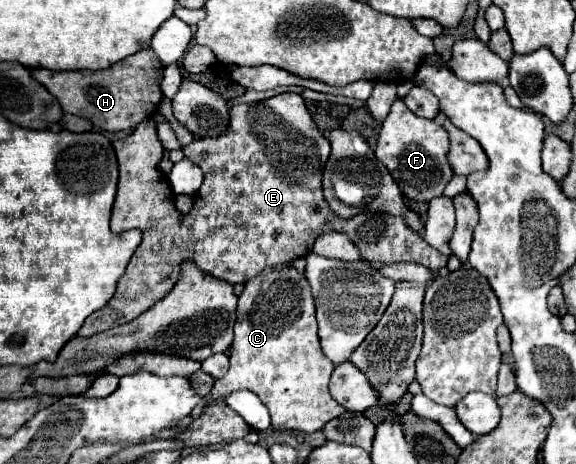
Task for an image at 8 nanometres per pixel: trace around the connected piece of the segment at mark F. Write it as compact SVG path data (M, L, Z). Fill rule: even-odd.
M397 100L391 106L389 116L381 124L381 132L377 138L375 156L387 166L395 182L399 184L405 198L429 202L443 194L447 182L453 176L453 170L445 158L449 150L449 136L435 120L421 118L413 114L403 100Z

